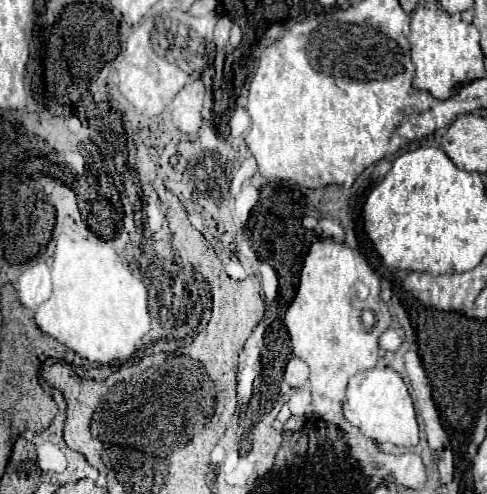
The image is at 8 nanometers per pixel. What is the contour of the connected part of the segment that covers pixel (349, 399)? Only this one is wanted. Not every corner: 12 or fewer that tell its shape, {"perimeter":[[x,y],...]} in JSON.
{"perimeter":[[391,367],[349,379],[345,419],[375,443],[415,447],[407,385]]}

